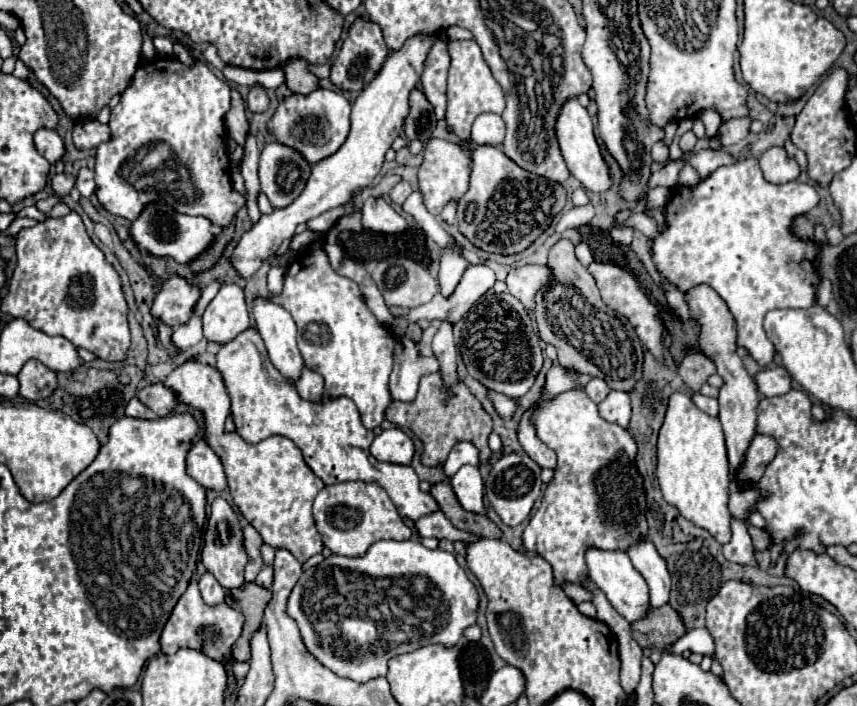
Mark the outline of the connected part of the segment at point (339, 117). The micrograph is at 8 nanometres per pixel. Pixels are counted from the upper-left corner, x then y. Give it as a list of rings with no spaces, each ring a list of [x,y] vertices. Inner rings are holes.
[[[316,88],[310,94],[292,94],[278,102],[276,112],[268,120],[266,128],[274,140],[290,148],[298,148],[306,162],[314,166],[318,160],[324,160],[326,156],[338,152],[338,148],[346,142],[350,130],[350,102],[342,94],[328,88]],[[308,118],[322,118],[322,124],[316,124],[312,132],[306,132]]]

